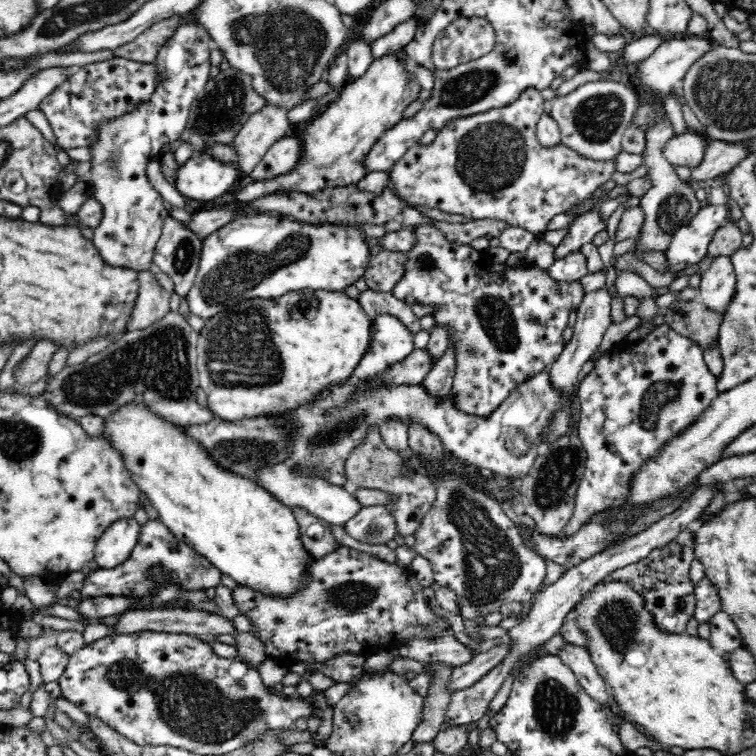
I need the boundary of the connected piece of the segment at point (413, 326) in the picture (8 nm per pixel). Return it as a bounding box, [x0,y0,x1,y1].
[358,287,421,335]

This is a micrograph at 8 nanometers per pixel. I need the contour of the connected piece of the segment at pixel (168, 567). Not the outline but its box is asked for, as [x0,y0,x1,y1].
[81,519,222,598]

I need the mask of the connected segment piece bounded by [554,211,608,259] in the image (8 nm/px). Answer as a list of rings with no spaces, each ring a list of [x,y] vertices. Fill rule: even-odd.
[[[598,211],[582,214],[571,223],[568,234],[555,247],[554,259],[564,259],[574,251],[580,251],[582,246],[592,242],[592,238],[602,230],[606,230],[607,222],[602,219],[602,215]]]

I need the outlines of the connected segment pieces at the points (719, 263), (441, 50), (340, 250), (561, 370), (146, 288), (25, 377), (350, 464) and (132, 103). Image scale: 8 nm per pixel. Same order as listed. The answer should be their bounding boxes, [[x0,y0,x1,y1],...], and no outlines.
[[697,256,736,315],[431,17,494,70],[185,214,374,320],[548,287,611,396],[126,269,170,333],[14,339,58,384],[345,424,436,539],[39,57,158,149]]

